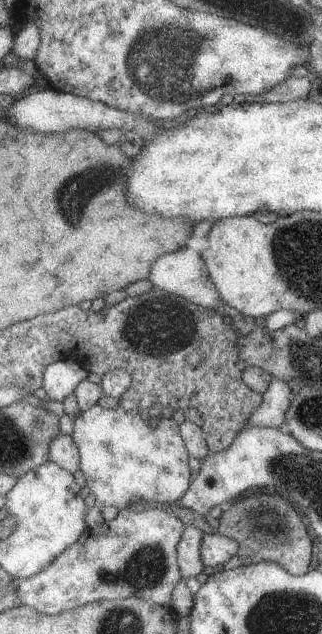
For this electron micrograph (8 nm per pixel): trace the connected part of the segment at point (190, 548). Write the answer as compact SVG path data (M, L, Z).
M185 526L182 529L176 545L177 565L182 579L187 580L190 577L195 577L204 568L199 553L202 535L203 532L194 526Z

